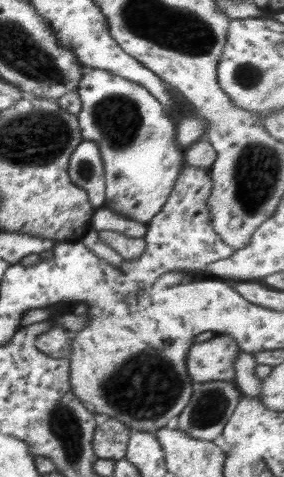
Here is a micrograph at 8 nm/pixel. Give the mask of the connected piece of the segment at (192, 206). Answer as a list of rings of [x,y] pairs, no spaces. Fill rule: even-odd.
[[[185,164],[179,171],[178,179],[163,208],[148,222],[143,254],[135,261],[124,262],[120,269],[131,274],[135,280],[151,284],[162,274],[175,270],[190,272],[198,278],[206,277],[207,265],[229,258],[236,250],[219,238],[211,222],[207,201],[212,187],[209,168]]]

